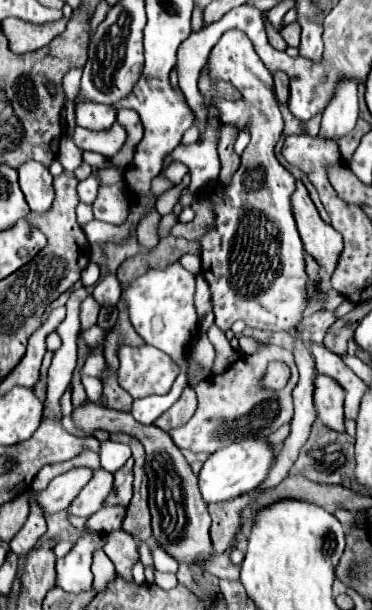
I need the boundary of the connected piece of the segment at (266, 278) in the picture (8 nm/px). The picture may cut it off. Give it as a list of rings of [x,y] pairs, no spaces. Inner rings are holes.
[[[238,29],[226,31],[220,41],[214,45],[210,57],[210,79],[212,81],[226,81],[232,83],[240,91],[240,99],[216,99],[216,107],[220,111],[218,119],[222,125],[234,125],[238,131],[248,129],[250,133],[250,143],[242,155],[240,169],[234,173],[230,185],[220,185],[218,181],[208,183],[204,189],[200,189],[200,197],[210,203],[214,211],[214,225],[210,231],[206,231],[200,239],[200,257],[202,257],[202,275],[206,277],[210,289],[212,289],[212,303],[214,303],[214,315],[216,315],[216,325],[222,331],[228,331],[232,323],[244,321],[248,327],[262,329],[262,331],[288,331],[294,339],[294,357],[296,365],[300,371],[300,381],[294,387],[294,417],[292,417],[292,429],[290,435],[284,439],[284,447],[278,453],[278,459],[274,461],[274,471],[266,477],[266,483],[262,483],[262,489],[266,487],[276,487],[292,469],[294,459],[298,457],[300,447],[306,443],[310,427],[316,419],[314,403],[312,403],[312,391],[314,391],[314,377],[316,377],[316,367],[314,367],[314,357],[306,347],[302,347],[302,339],[296,331],[304,309],[308,307],[308,277],[304,271],[304,249],[300,235],[296,231],[296,223],[290,211],[290,195],[294,193],[294,175],[276,159],[276,143],[282,135],[284,119],[278,109],[278,101],[274,97],[274,79],[272,73],[266,69],[258,53],[254,51],[252,41],[248,39],[246,33]]]

